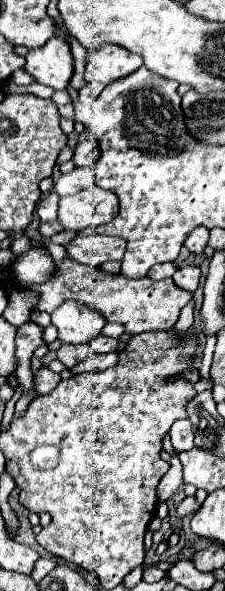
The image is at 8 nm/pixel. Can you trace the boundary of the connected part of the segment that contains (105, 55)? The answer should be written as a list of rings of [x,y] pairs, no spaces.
[[[106,45],[106,49],[98,49],[98,53],[90,55],[86,67],[86,79],[98,81],[102,85],[110,85],[134,73],[140,65],[142,65],[142,57],[136,57],[134,53],[126,53],[126,49],[118,49],[116,45]]]

